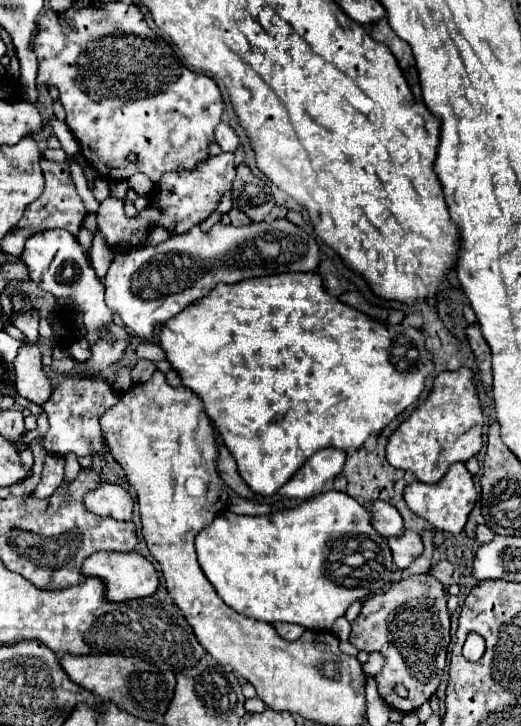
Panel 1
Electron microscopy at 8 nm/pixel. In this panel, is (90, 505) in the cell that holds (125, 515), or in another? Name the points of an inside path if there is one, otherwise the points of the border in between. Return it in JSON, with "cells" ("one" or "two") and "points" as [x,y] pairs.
{"cells":"one","points":[[116,508]]}

